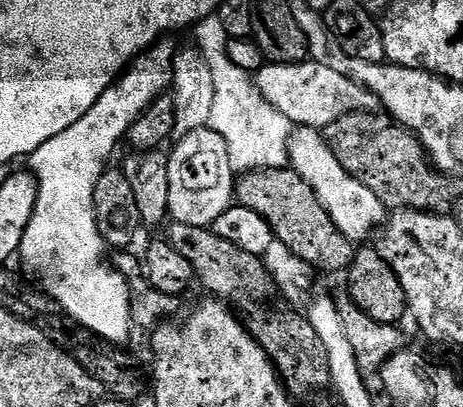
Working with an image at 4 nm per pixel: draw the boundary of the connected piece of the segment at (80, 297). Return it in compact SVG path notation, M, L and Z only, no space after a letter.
M159 40L145 54L138 55L122 77L106 89L104 96L100 96L100 100L96 100L96 104L92 104L92 108L88 108L88 112L80 116L76 124L72 124L72 128L64 128L64 132L60 132L60 136L52 136L48 144L40 144L40 148L36 148L36 152L28 158L29 173L38 179L38 195L32 220L28 220L28 228L24 232L24 240L17 253L17 257L22 258L21 273L37 283L48 296L56 299L63 311L71 314L80 325L87 326L103 342L111 344L126 344L122 342L130 338L130 330L132 331L130 284L107 259L106 262L102 259L108 253L108 247L96 228L94 215L96 180L100 180L102 173L108 169L109 162L106 161L109 160L110 153L117 148L121 138L123 141L129 135L134 121L141 118L143 112L156 99L163 97L171 89L176 46L166 41L170 40Z

